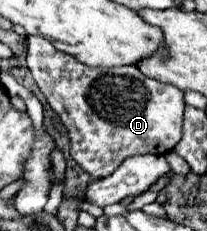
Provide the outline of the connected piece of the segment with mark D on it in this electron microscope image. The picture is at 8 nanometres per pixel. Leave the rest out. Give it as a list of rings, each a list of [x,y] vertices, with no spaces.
[[[41,36],[27,38],[27,68],[31,70],[39,90],[45,94],[47,102],[61,118],[67,128],[67,136],[71,142],[71,158],[81,166],[83,172],[93,178],[105,178],[113,174],[113,170],[129,156],[135,154],[167,154],[181,140],[183,130],[183,110],[185,100],[183,92],[175,86],[163,84],[155,78],[147,78],[135,66],[119,66],[119,68],[89,68],[81,64],[77,58],[59,52],[49,40]]]

